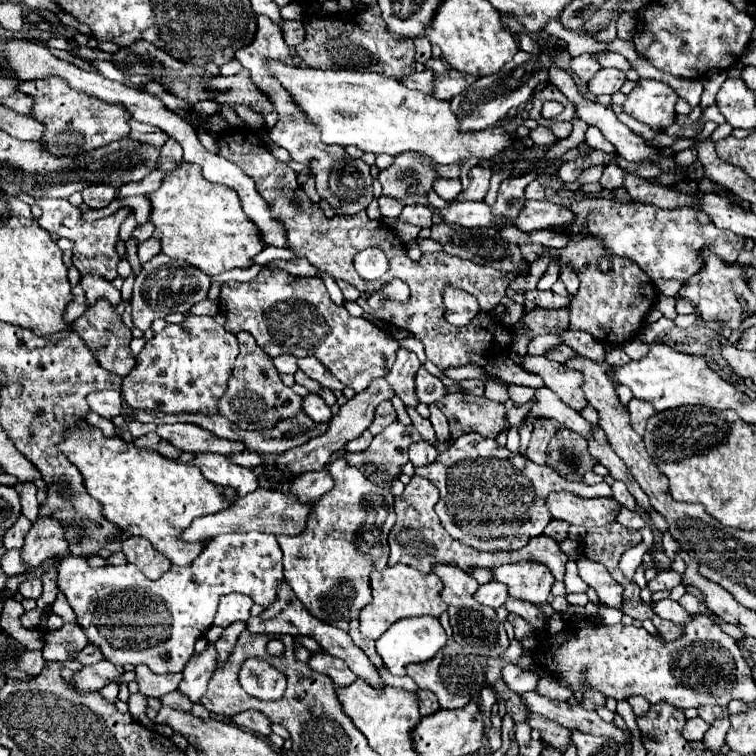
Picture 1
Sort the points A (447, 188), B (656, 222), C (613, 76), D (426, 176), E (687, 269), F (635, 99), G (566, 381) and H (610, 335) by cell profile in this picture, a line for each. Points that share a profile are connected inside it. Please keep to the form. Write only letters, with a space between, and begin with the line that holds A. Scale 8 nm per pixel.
A
B E
C
D
F
G
H

